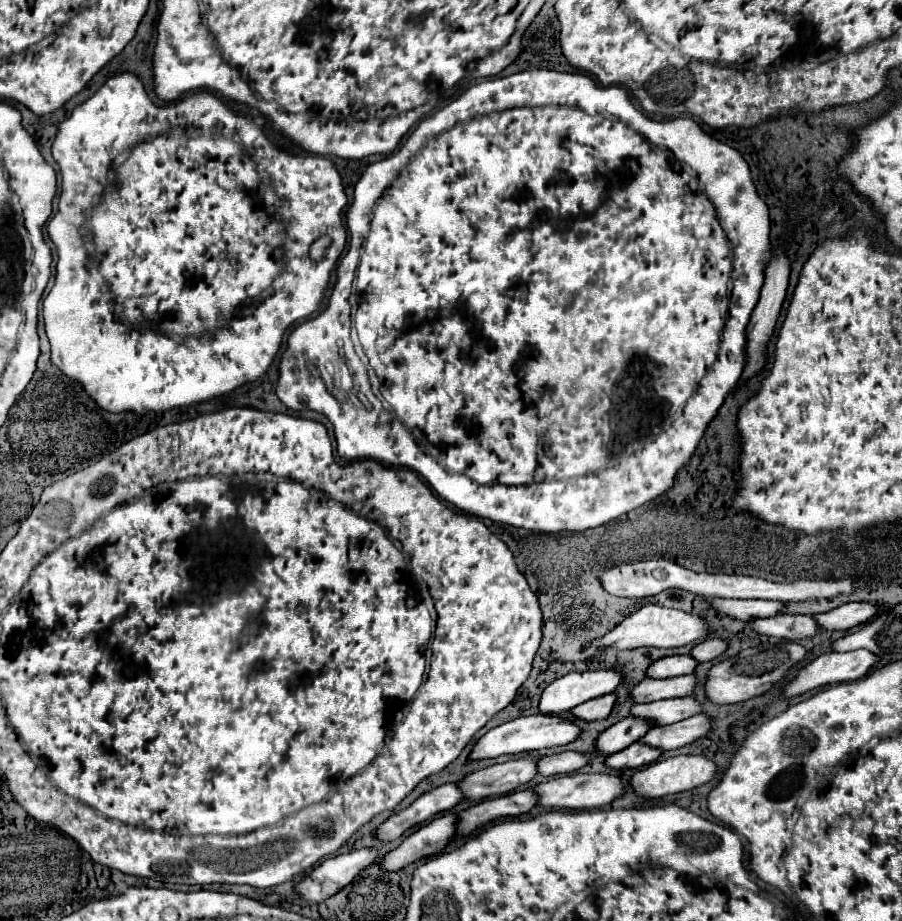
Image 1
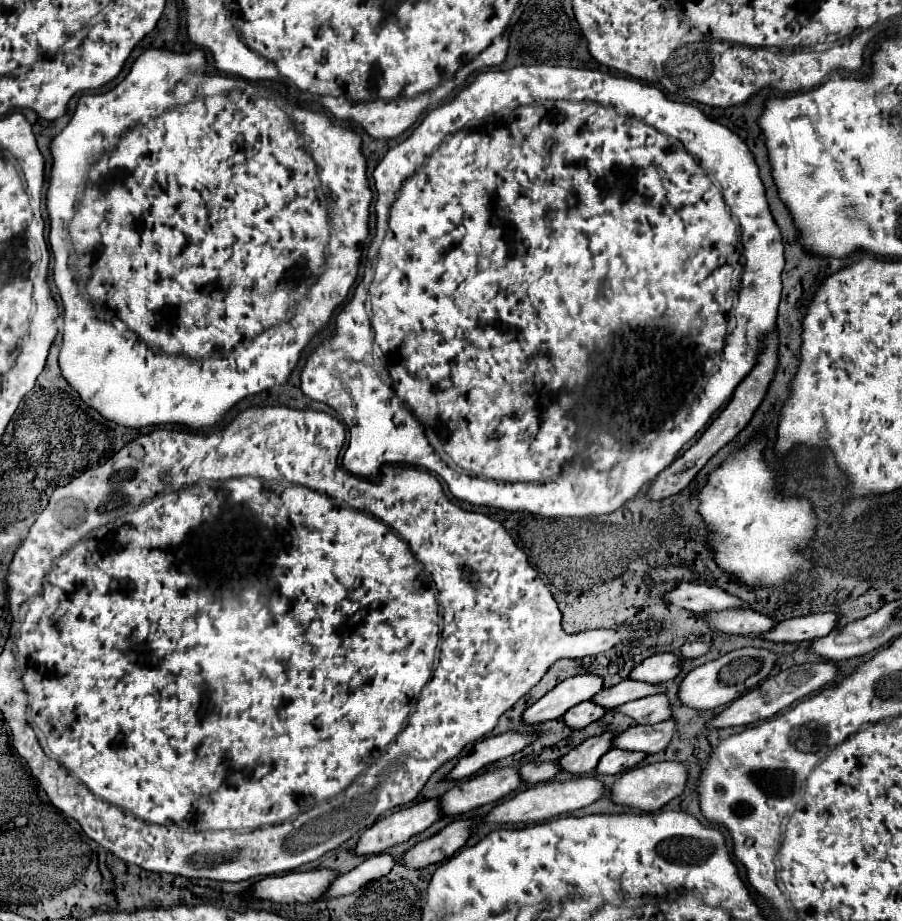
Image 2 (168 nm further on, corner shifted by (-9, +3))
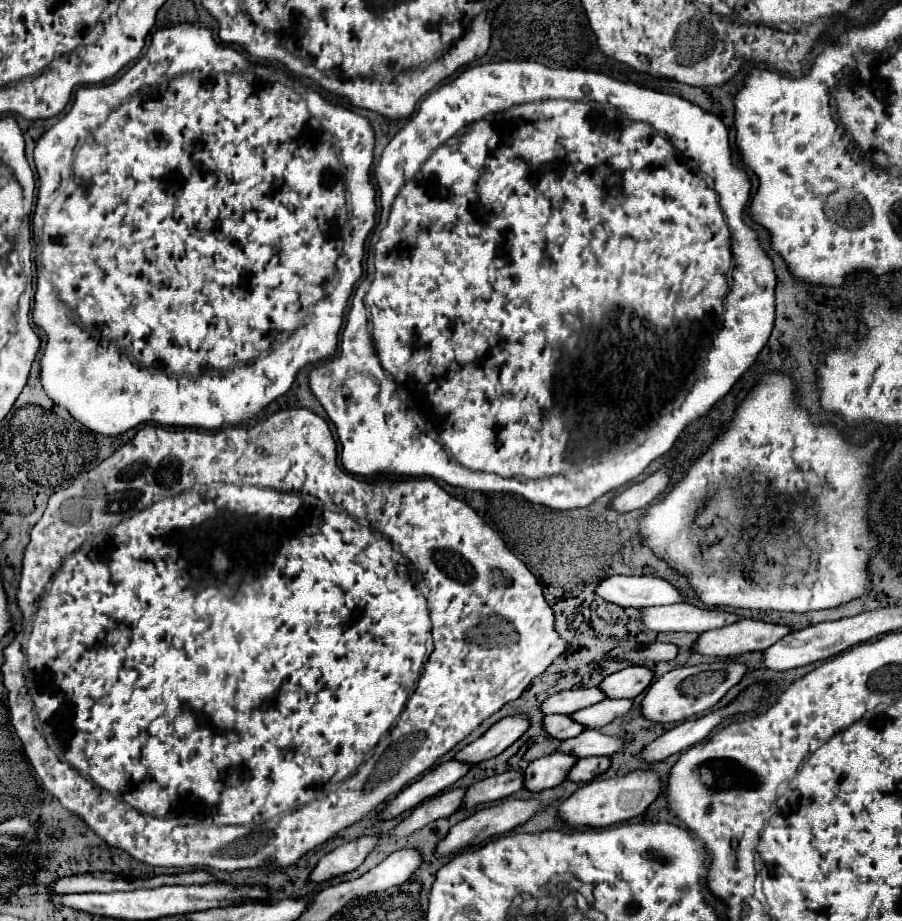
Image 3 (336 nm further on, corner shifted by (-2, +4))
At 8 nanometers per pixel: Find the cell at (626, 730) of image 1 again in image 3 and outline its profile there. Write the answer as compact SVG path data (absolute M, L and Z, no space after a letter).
M552 752L546 758L540 758L536 762L532 762L526 770L524 770L524 780L526 780L526 788L532 792L544 790L544 788L554 788L558 784L562 784L568 778L570 768L574 766L578 758L574 754L568 752Z

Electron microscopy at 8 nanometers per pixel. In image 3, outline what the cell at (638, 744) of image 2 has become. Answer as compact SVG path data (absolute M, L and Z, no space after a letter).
M584 730L584 734L572 738L572 740L564 740L560 750L570 752L578 758L586 758L586 756L612 756L616 752L620 752L626 744L626 738L620 736L606 736L600 734L596 730Z

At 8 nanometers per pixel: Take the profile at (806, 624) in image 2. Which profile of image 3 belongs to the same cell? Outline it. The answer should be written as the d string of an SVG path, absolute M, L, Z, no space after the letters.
M740 620L736 624L700 634L694 650L704 656L736 656L766 650L792 632L790 626L760 620Z

